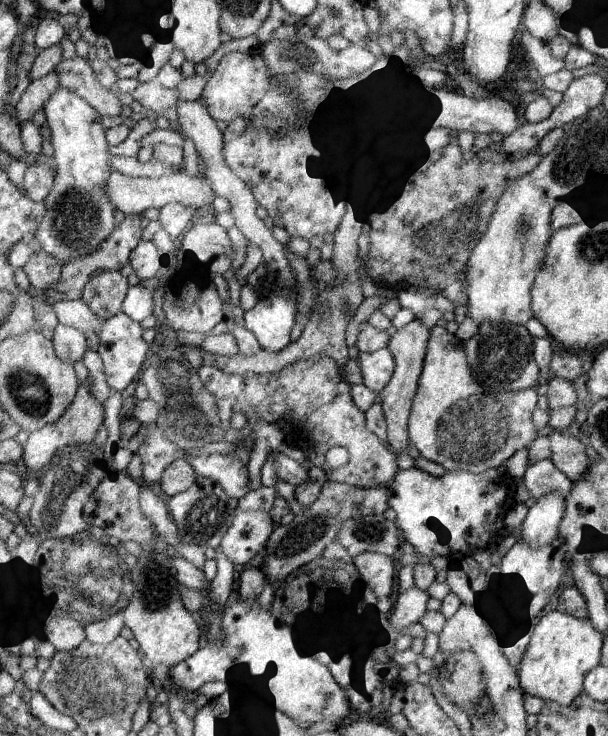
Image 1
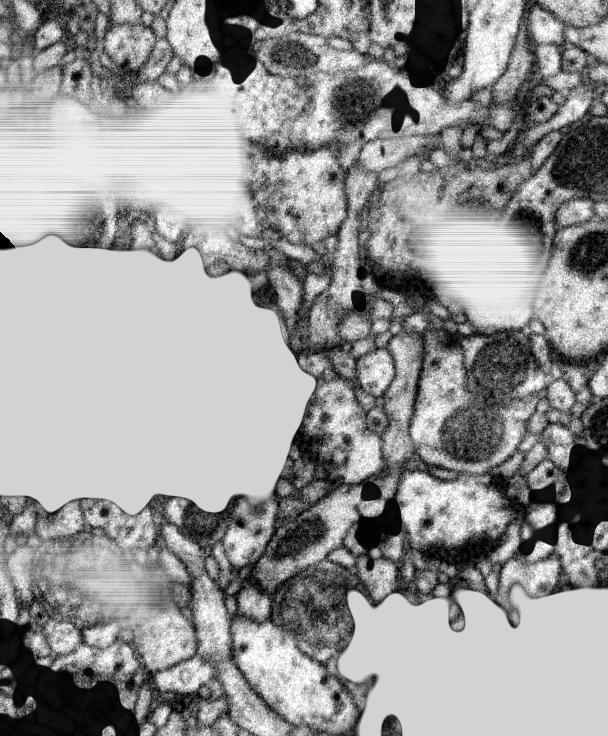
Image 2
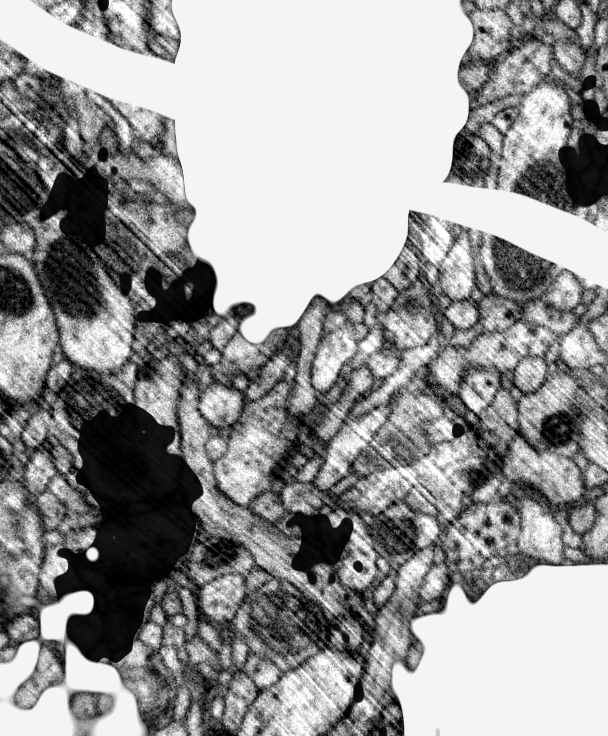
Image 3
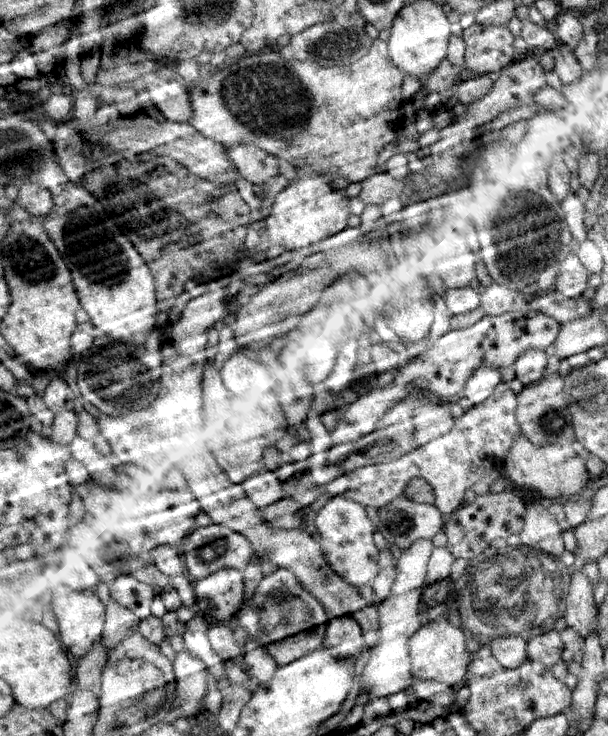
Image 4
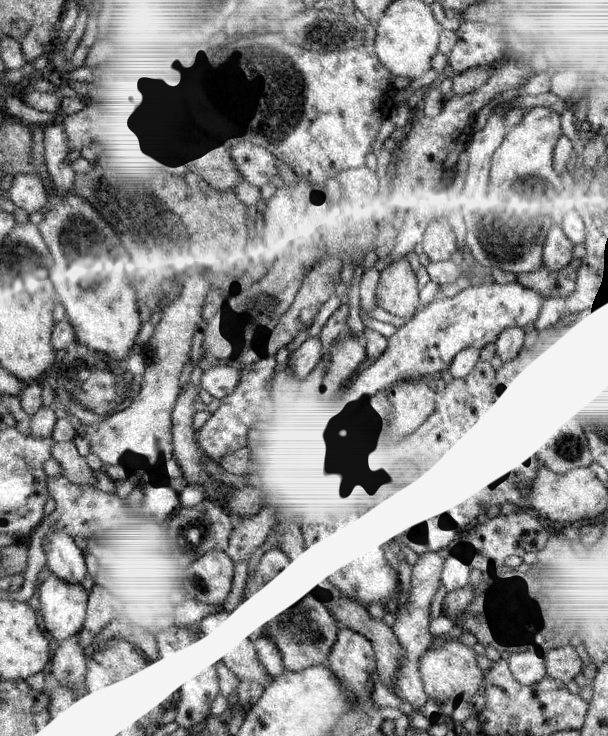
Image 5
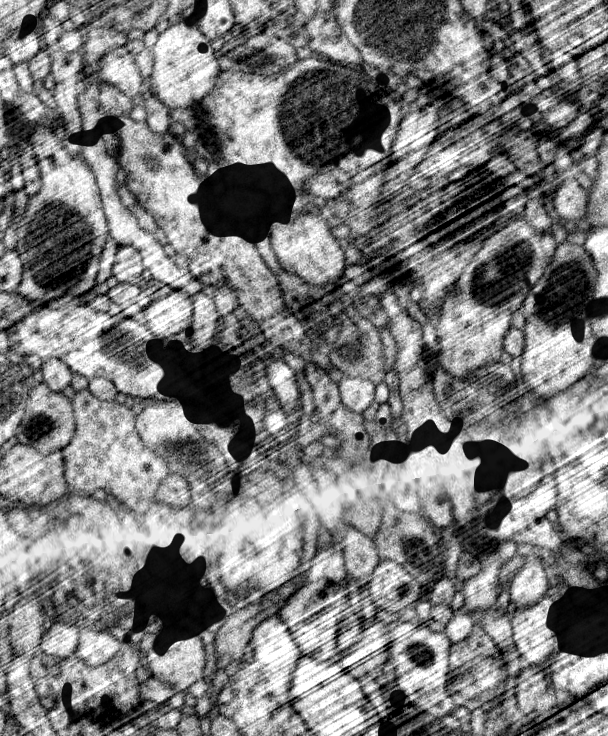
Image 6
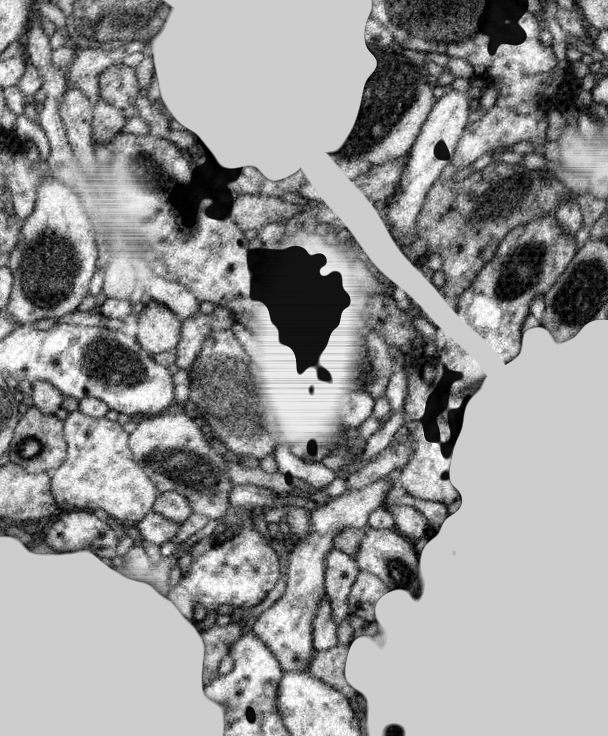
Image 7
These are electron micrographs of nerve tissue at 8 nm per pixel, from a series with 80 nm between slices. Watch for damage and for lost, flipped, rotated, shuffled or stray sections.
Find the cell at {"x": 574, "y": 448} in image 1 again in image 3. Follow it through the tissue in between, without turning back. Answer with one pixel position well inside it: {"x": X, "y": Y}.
{"x": 35, "y": 476}

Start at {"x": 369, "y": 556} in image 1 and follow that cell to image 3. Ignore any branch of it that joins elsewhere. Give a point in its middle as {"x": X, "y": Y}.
{"x": 219, "y": 599}

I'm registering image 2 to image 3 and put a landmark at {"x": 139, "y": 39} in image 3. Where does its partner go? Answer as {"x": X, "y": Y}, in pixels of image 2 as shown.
{"x": 477, "y": 61}

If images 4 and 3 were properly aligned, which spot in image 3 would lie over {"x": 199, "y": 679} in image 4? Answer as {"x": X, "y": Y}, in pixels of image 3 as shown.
{"x": 203, "y": 682}

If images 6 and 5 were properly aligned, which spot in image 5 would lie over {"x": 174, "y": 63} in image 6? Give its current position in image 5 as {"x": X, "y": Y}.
{"x": 416, "y": 44}

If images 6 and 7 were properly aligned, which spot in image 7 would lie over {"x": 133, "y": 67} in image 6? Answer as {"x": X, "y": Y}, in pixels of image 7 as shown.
{"x": 131, "y": 77}

